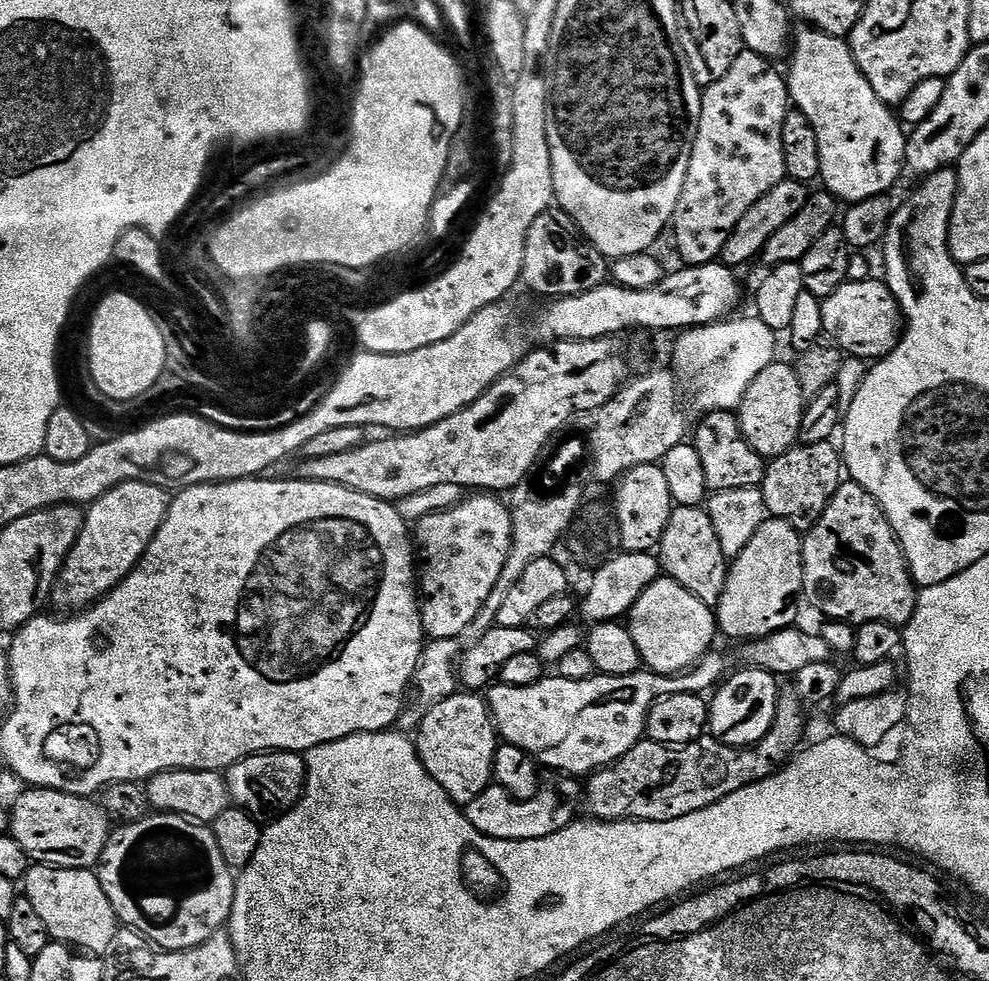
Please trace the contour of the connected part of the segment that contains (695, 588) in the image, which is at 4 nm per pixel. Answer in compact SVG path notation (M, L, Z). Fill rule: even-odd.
M673 507L666 534L662 534L660 539L658 557L663 575L690 590L690 594L694 594L694 598L702 601L707 608L715 609L716 603L722 598L722 590L726 590L730 560L722 554L718 534L714 534L714 522L710 522L703 507Z

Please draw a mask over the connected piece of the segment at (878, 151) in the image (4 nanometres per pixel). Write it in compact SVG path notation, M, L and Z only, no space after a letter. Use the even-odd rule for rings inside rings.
M811 26L801 29L790 44L792 61L788 64L788 72L786 68L788 94L795 111L806 114L806 118L810 118L810 126L814 126L814 134L818 134L819 179L824 180L823 187L845 205L891 193L900 171L905 171L904 155L908 145L908 136L903 132L905 129L897 113L884 104L878 94L874 94L874 86L866 82L858 70L858 62L854 62L847 39L819 32Z

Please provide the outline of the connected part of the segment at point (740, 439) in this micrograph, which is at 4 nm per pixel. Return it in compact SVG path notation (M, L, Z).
M735 411L710 412L703 418L705 420L697 428L695 425L694 443L702 458L702 470L706 473L709 493L759 488L764 482L766 460L752 449L750 442L746 442L740 429L739 415Z

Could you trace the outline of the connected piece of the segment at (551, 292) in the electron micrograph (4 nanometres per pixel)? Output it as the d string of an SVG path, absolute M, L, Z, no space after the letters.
M549 210L538 214L534 218L534 226L526 234L526 254L522 254L522 274L520 275L523 287L528 287L530 291L537 292L544 298L563 298L566 296L577 296L586 294L595 288L609 283L610 280L610 260L603 256L592 241L581 232L576 221L563 210Z

